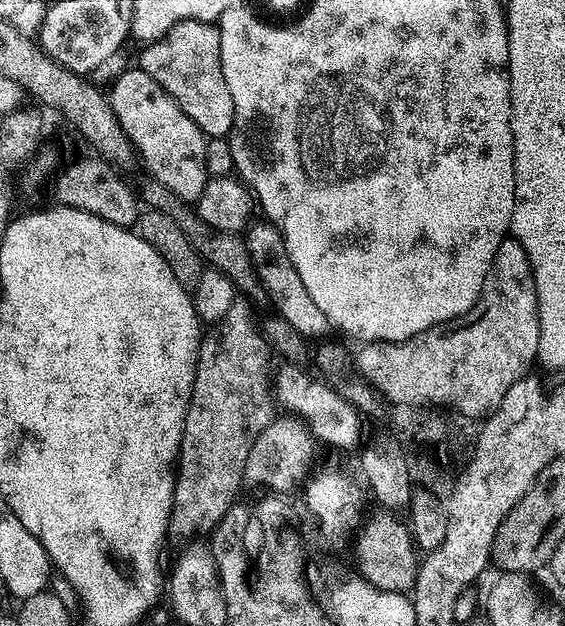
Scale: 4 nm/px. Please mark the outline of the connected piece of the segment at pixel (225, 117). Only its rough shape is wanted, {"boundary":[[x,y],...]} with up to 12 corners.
{"boundary":[[179,21],[140,50],[147,72],[206,137],[235,105],[221,28]]}

